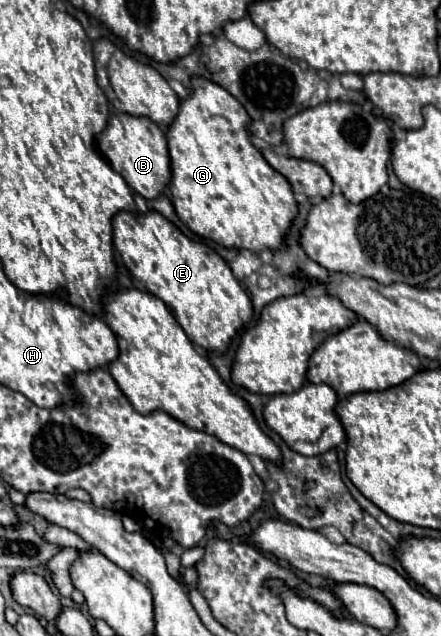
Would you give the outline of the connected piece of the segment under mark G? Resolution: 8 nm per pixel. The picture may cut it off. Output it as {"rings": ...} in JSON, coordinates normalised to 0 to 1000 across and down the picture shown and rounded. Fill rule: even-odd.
{"rings":[[[440,124],[440,131],[431,131],[431,149],[408,156],[408,171],[404,171],[404,181],[395,184],[395,190],[381,197],[376,203],[376,219],[381,219],[381,241],[385,241],[385,266],[390,266],[390,278],[385,278],[385,307],[390,307],[390,319],[395,319],[395,329],[404,335],[404,341],[413,344],[413,351],[426,354],[426,360],[463,376],[481,376],[490,379],[494,385],[508,385],[508,388],[531,388],[531,392],[567,392],[567,395],[594,395],[594,392],[612,392],[612,395],[630,395],[639,388],[639,376],[644,376],[644,366],[653,363],[658,357],[658,347],[667,344],[671,338],[671,316],[667,316],[667,303],[662,303],[662,294],[658,288],[649,285],[644,275],[635,275],[626,266],[617,266],[608,259],[608,253],[599,250],[599,244],[571,228],[571,219],[567,219],[567,187],[558,187],[558,175],[549,175],[549,165],[508,140],[508,137],[494,137],[494,131],[467,131],[467,124]]]}

